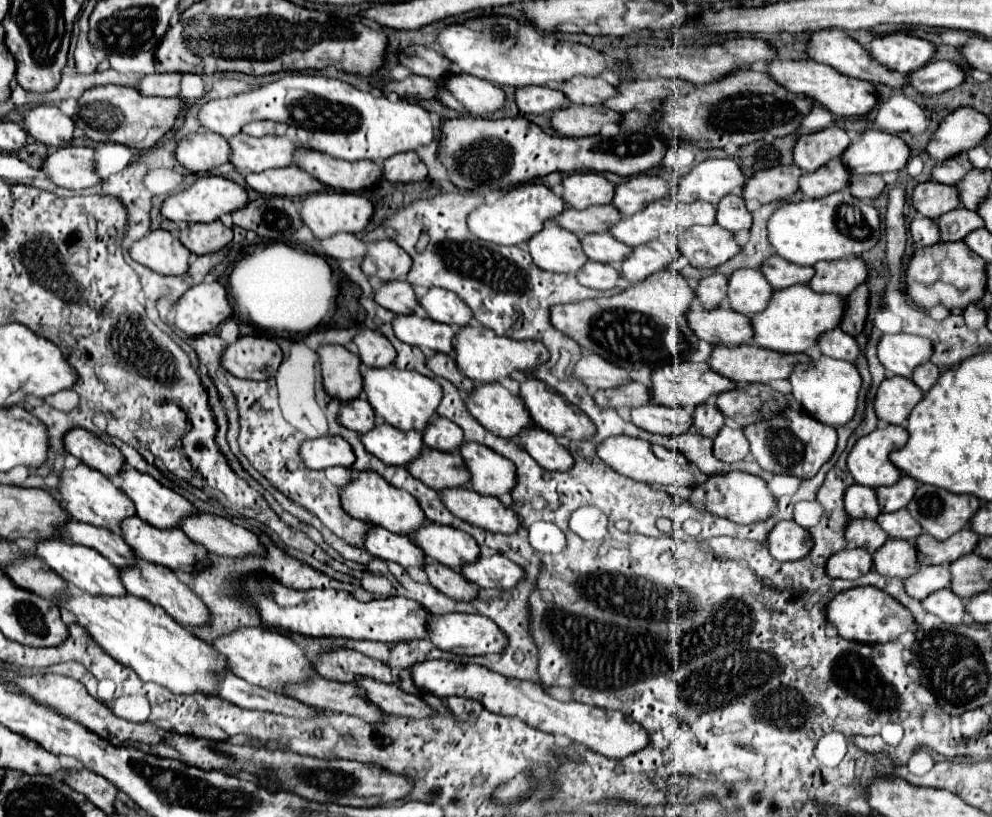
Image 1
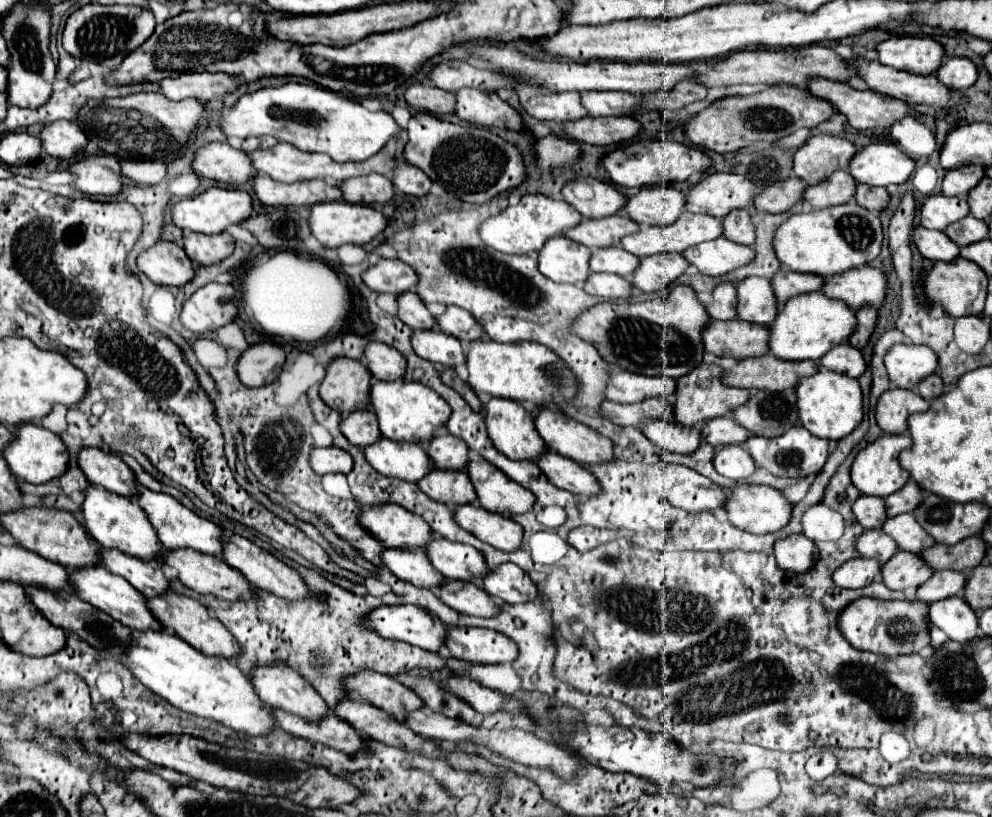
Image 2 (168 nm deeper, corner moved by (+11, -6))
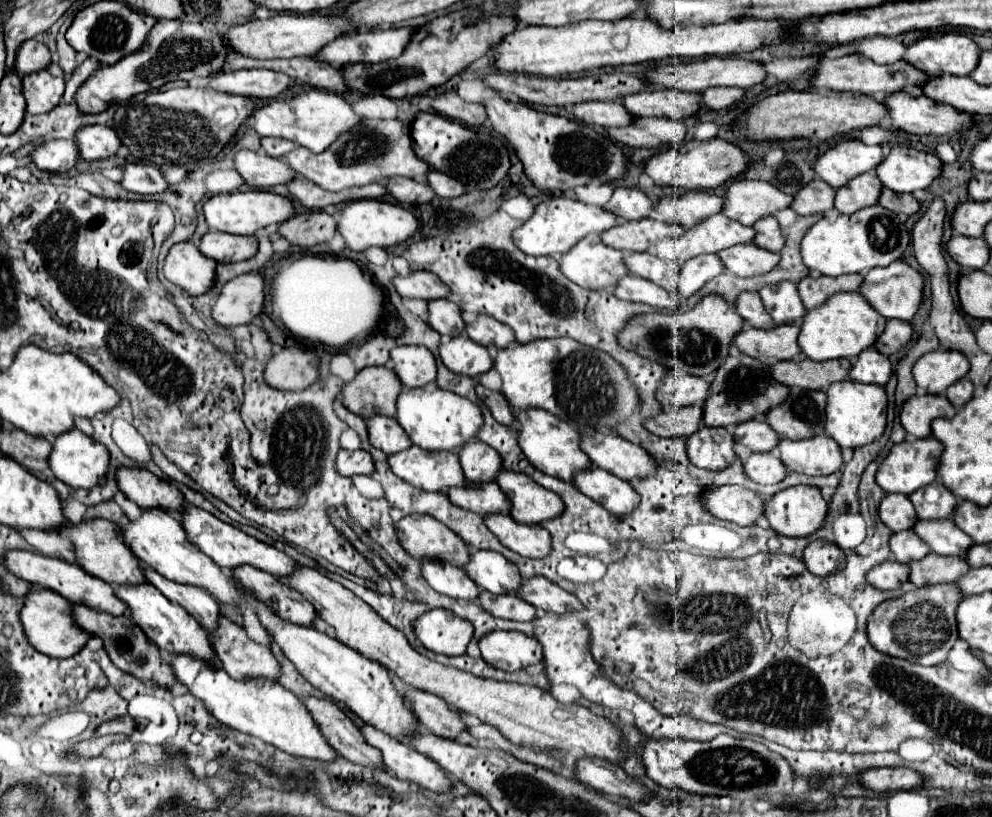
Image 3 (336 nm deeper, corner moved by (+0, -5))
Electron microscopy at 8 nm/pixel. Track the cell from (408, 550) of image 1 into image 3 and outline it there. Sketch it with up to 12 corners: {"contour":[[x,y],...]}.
{"contour":[[421,560],[433,590],[477,600],[481,588],[463,568]]}

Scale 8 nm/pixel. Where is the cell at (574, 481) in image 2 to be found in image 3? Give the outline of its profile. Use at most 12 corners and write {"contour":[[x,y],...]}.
{"contour":[[595,466],[573,484],[615,516],[641,500],[629,482]]}

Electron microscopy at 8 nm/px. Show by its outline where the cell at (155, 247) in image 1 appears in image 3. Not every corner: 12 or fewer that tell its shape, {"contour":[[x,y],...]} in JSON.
{"contour":[[179,242],[163,272],[189,296],[215,284],[217,262]]}

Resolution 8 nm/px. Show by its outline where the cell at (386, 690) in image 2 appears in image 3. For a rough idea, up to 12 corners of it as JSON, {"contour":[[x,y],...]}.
{"contour":[[407,690],[421,726],[447,740],[467,732],[443,698]]}

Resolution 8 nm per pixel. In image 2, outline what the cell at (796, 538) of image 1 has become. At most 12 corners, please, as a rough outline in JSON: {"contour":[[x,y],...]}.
{"contour":[[802,533],[774,543],[784,571],[806,573],[818,555]]}

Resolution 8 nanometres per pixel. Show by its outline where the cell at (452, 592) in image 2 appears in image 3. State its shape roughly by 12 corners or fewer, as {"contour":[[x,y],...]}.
{"contour":[[481,592],[479,604],[497,618],[529,622],[535,606],[519,596]]}

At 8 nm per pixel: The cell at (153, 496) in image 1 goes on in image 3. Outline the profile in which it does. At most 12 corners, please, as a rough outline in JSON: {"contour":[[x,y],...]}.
{"contour":[[181,512],[189,540],[221,568],[289,578],[299,564],[213,514]]}

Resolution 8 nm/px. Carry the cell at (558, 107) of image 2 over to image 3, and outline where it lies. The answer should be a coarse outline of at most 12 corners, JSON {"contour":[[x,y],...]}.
{"contour":[[581,102],[577,120],[589,126],[629,126],[635,116],[621,102]]}

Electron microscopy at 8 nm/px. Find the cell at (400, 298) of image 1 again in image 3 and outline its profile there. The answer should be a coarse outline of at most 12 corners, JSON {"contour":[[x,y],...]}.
{"contour":[[445,298],[429,302],[429,324],[441,336],[465,330],[461,308]]}

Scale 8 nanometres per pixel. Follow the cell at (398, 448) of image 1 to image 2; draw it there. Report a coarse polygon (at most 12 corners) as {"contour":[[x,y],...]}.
{"contour":[[380,437],[364,457],[384,477],[410,483],[432,469],[422,445]]}

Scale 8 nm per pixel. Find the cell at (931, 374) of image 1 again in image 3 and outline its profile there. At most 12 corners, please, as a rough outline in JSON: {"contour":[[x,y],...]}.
{"contour":[[961,378],[945,396],[955,408],[973,398],[973,382]]}

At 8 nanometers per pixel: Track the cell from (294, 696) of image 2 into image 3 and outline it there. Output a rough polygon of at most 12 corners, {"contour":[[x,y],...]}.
{"contour":[[307,698],[331,746],[349,762],[385,768],[383,756],[331,700]]}

